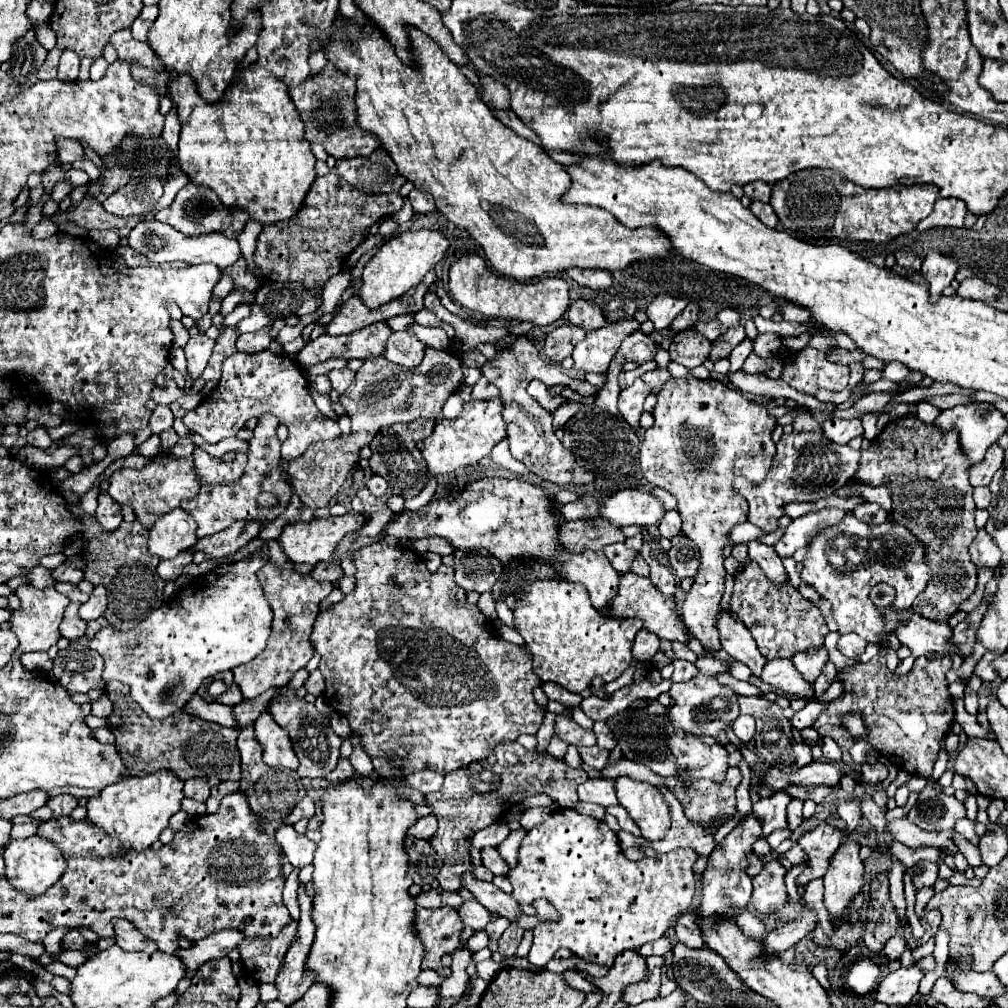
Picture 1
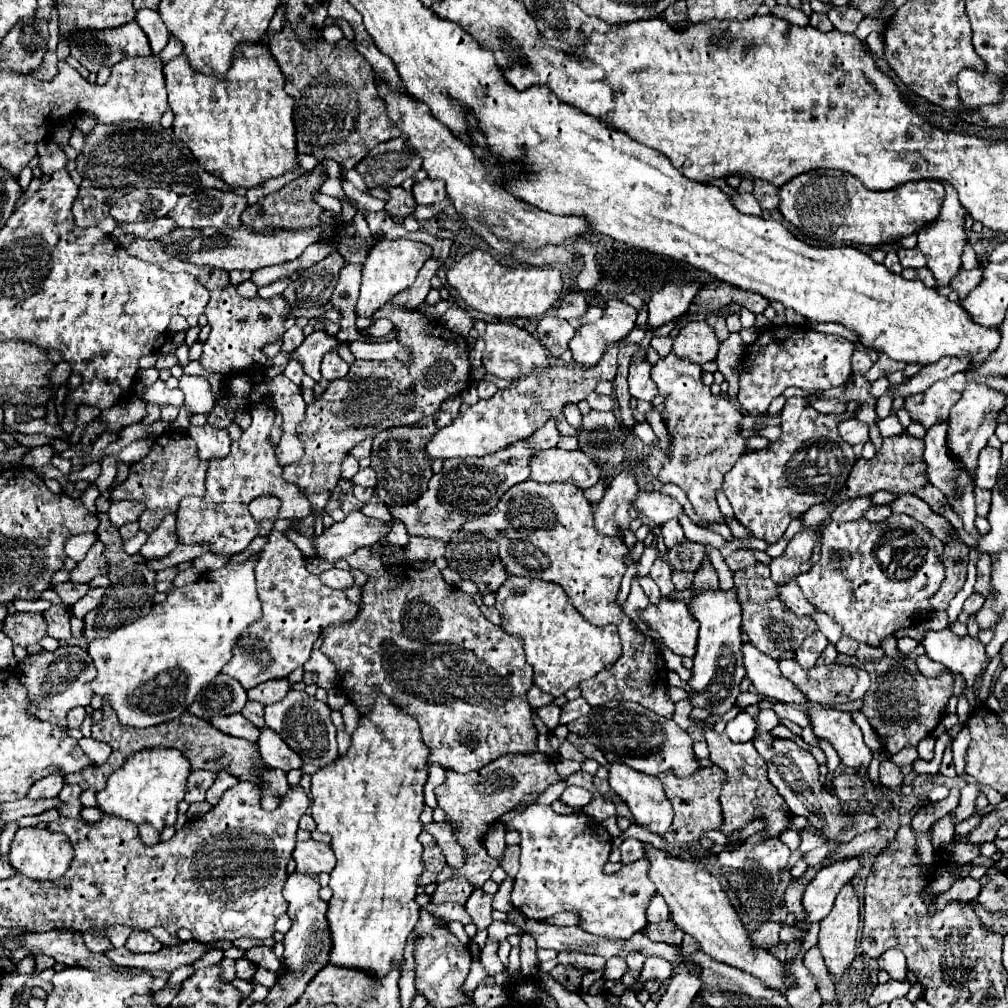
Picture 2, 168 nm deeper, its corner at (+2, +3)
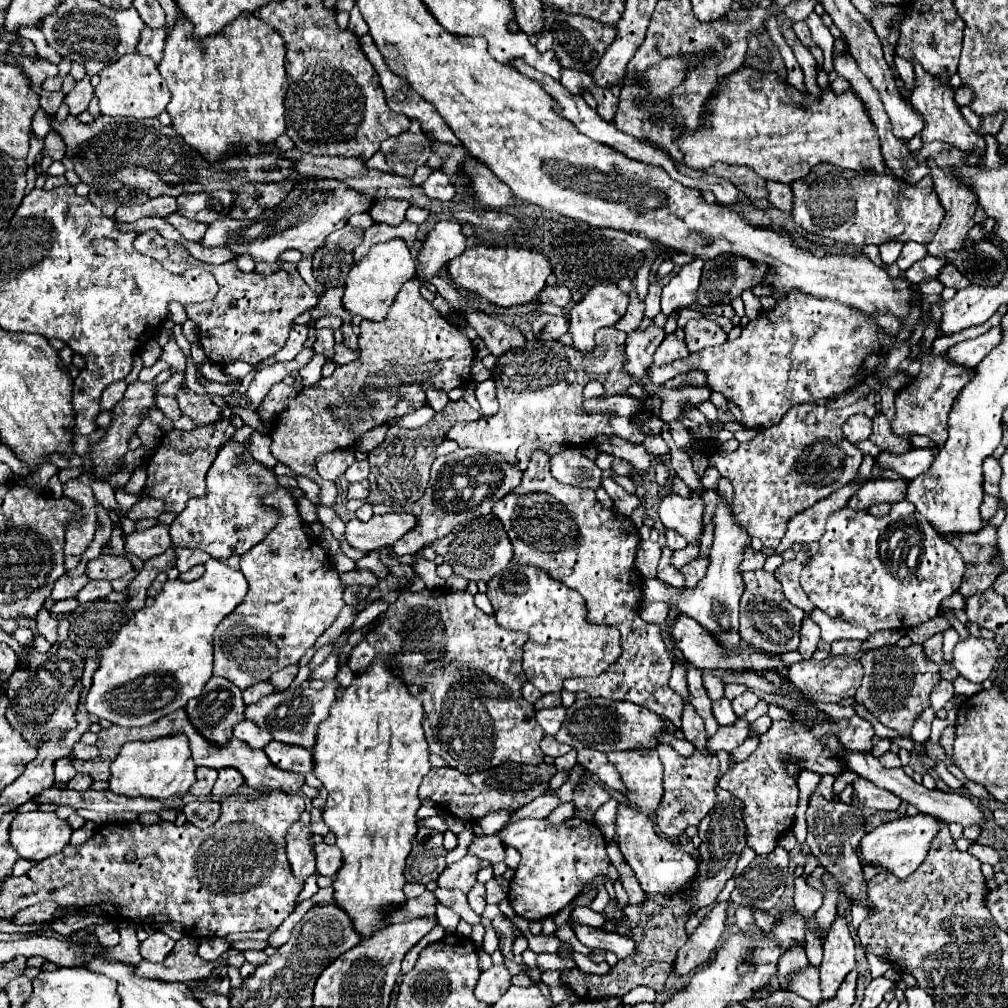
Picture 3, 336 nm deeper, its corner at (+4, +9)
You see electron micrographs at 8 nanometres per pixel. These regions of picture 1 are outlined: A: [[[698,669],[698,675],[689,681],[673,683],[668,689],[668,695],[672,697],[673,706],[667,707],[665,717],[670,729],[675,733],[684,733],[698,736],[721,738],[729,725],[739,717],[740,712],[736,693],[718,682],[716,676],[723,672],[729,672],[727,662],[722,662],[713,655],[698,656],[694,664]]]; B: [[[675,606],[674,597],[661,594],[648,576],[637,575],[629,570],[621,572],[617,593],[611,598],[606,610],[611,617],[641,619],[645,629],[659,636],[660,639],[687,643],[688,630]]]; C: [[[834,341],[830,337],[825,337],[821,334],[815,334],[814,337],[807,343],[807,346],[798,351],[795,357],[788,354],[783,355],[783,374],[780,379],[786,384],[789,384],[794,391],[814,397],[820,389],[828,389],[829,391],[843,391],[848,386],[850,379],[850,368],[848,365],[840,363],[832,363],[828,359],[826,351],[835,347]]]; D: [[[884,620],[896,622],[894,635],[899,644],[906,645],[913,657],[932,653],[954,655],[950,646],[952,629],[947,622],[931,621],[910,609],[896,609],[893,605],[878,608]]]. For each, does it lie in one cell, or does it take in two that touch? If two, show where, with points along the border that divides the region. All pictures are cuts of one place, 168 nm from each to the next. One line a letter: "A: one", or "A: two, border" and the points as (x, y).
A: one
B: one
C: one
D: one

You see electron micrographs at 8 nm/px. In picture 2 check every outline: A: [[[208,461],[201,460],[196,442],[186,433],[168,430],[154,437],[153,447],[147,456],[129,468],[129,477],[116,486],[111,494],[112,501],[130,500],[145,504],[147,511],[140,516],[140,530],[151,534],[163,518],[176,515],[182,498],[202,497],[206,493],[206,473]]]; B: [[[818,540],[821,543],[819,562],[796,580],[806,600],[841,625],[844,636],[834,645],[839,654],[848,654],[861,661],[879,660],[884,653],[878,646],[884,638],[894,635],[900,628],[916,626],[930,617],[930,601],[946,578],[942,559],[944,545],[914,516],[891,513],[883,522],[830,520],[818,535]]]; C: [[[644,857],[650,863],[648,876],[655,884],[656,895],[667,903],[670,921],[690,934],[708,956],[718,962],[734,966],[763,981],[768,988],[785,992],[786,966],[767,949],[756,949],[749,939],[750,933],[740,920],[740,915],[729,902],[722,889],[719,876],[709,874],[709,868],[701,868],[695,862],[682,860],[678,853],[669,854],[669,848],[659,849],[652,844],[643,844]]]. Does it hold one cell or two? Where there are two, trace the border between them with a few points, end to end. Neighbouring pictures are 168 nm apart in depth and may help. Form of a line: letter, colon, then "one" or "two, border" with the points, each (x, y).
A: one
B: two, border (844, 635), (861, 642), (877, 647)
C: one

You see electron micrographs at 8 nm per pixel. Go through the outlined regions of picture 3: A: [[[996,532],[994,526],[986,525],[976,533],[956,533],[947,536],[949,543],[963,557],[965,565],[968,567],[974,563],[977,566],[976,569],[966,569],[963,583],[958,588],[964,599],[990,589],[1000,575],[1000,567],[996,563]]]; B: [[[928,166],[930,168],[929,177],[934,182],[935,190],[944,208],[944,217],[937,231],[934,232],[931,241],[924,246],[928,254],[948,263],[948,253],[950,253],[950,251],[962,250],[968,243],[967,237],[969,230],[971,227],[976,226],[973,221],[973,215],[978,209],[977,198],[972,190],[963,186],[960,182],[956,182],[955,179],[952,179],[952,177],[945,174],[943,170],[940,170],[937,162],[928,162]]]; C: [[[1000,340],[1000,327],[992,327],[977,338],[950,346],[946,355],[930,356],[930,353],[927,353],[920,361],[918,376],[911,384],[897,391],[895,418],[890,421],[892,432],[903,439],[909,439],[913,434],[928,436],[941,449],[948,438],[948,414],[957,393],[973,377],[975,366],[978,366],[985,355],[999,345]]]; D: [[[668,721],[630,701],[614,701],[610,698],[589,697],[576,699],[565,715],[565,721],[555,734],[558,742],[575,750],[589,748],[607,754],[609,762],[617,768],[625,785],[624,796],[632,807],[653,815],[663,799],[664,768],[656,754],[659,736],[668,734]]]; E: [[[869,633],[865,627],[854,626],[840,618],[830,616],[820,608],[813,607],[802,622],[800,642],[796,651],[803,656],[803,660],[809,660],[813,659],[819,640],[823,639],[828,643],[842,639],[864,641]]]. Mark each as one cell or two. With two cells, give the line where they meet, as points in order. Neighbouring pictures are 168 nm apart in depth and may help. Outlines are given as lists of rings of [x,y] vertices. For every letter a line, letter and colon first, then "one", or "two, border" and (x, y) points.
A: one
B: one
C: two, border (946, 355), (949, 361), (970, 366), (973, 369)
D: two, border (655, 750), (652, 749), (647, 754), (638, 749), (627, 751), (615, 750), (607, 754)
E: two, border (807, 617), (818, 626), (821, 639)

